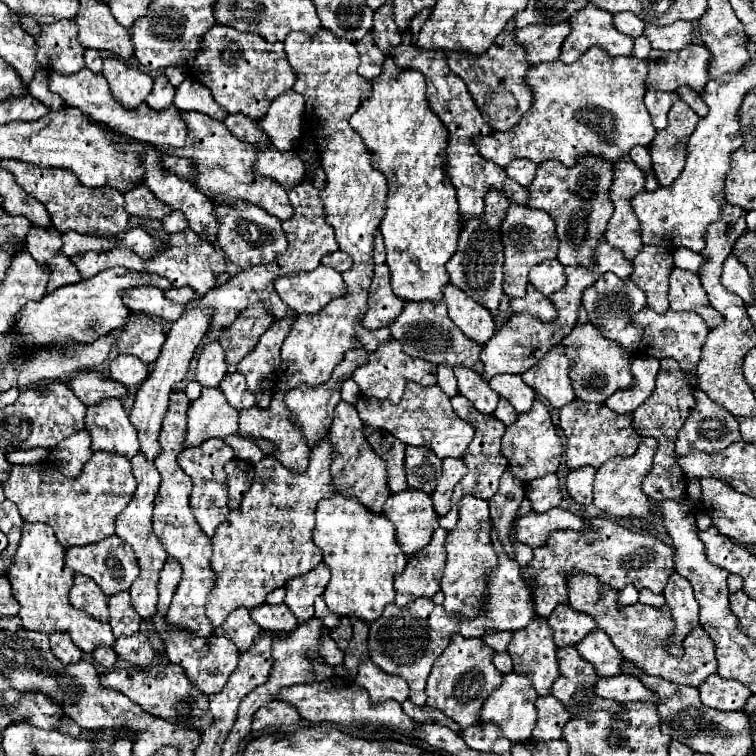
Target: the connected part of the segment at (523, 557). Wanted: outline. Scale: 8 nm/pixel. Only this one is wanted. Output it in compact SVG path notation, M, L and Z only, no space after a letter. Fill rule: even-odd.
M512 528L510 540L512 540L512 546L514 546L514 550L516 550L516 562L518 562L520 566L526 566L526 564L532 560L532 548L528 548L528 546L524 546L524 544L516 544L514 530L516 530L516 528Z

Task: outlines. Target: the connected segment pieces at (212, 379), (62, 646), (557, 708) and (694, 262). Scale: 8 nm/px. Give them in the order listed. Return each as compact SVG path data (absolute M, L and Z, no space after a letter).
M208 342L200 356L196 366L196 382L202 386L220 386L220 380L226 376L226 362L224 362L224 348L218 342Z
M54 632L50 636L50 648L52 654L62 662L62 664L74 664L78 660L82 660L82 652L80 648L76 648L76 644L72 644L72 640L68 640L68 634L62 632Z
M554 696L538 698L536 700L536 728L534 728L534 738L538 740L556 740L562 738L562 728L570 720L570 714L562 706L560 700Z
M678 248L674 252L674 266L682 268L682 270L690 270L690 272L698 272L700 264L704 262L704 258L696 252L688 252L686 248Z

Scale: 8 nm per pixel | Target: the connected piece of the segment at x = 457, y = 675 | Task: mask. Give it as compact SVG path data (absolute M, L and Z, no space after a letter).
M454 634L450 638L448 648L436 660L428 684L426 684L426 706L442 710L448 718L452 718L462 730L480 722L480 708L484 700L502 684L502 674L492 664L494 650L484 646L480 638L464 638Z

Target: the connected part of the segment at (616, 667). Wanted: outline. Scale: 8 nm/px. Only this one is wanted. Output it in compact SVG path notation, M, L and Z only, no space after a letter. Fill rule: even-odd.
M598 628L588 632L584 640L576 644L578 654L594 666L594 672L598 676L618 676L620 674L620 664L622 664L622 654L616 650L612 640Z

